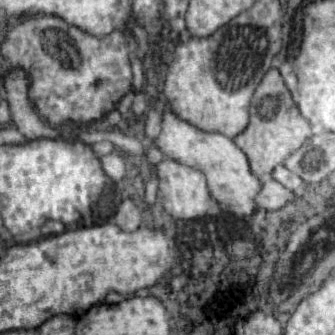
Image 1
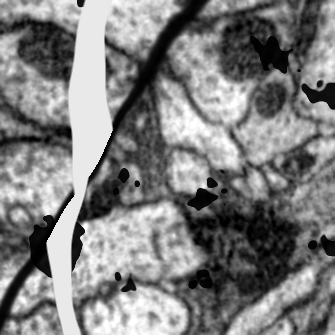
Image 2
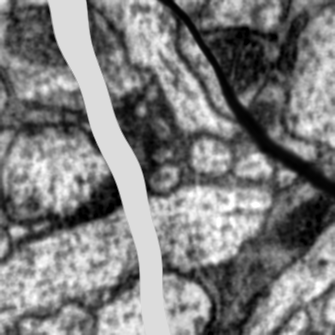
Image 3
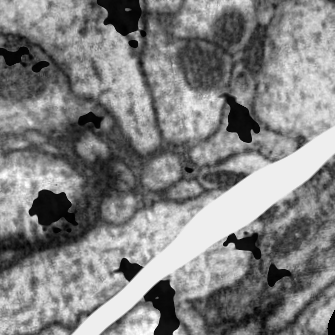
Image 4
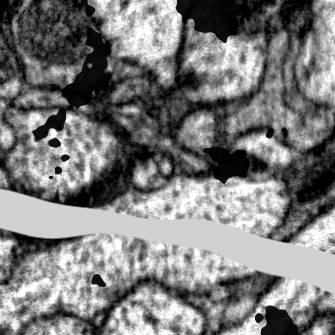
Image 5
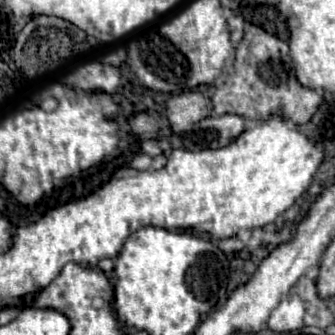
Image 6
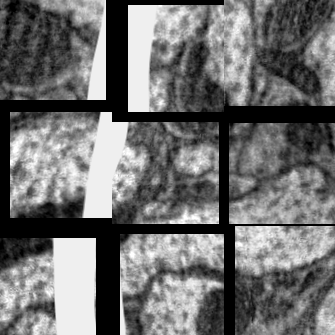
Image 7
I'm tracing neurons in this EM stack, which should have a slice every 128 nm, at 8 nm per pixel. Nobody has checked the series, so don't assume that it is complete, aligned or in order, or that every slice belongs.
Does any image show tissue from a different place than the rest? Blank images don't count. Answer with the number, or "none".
none

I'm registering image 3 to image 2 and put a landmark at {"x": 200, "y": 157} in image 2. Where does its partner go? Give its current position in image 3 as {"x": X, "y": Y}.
{"x": 220, "y": 151}

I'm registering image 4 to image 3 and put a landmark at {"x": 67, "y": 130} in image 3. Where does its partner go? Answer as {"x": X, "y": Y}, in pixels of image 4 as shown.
{"x": 32, "y": 154}

